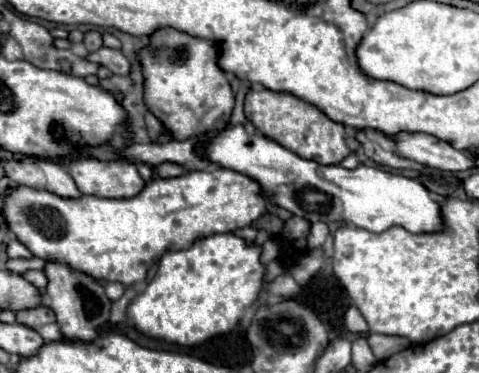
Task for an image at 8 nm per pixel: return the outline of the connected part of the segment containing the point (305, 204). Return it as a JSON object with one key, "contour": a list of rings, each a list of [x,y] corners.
{"contour":[[[226,125],[224,129],[206,135],[206,139],[196,143],[194,151],[218,167],[248,175],[260,185],[260,191],[268,203],[278,205],[292,215],[304,217],[310,223],[330,223],[340,219],[372,233],[382,233],[392,225],[400,225],[410,233],[432,233],[444,229],[440,219],[440,203],[434,201],[434,195],[416,179],[392,175],[366,165],[352,171],[338,165],[320,165],[298,157],[266,135],[248,133],[244,125]]]}

